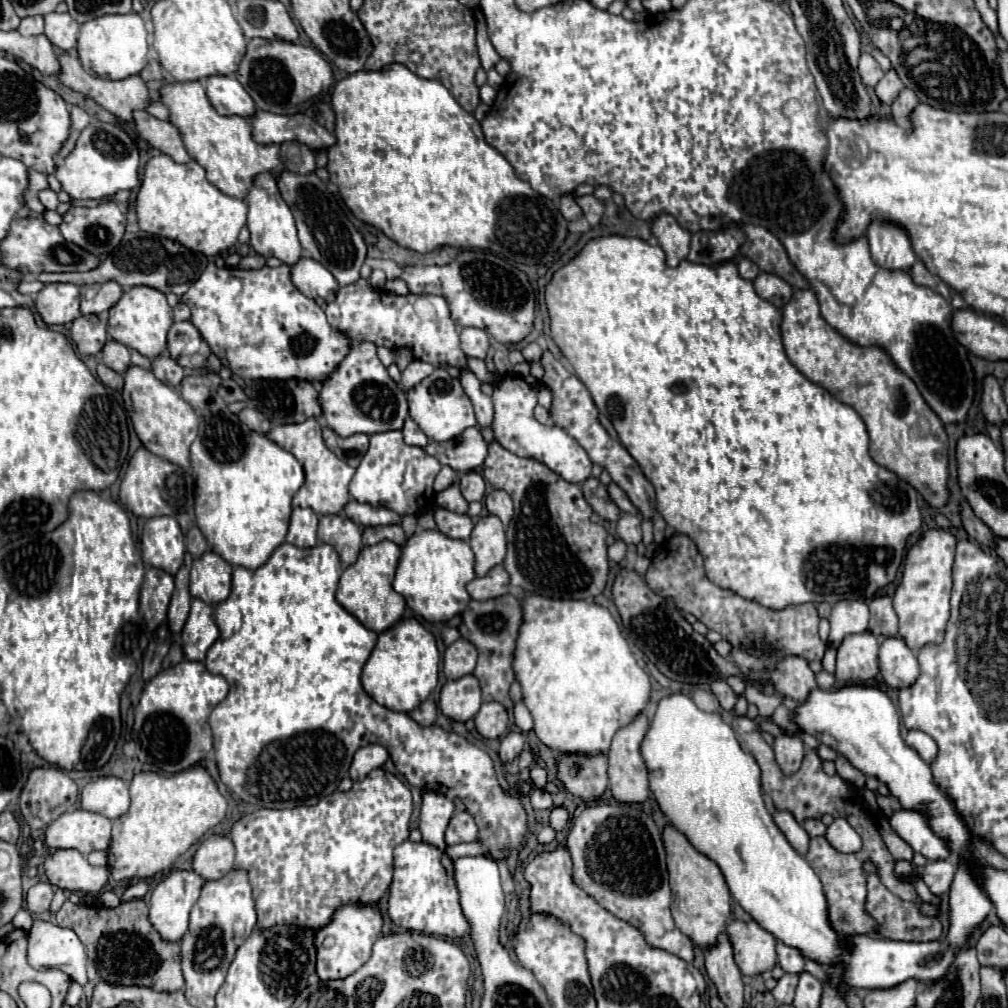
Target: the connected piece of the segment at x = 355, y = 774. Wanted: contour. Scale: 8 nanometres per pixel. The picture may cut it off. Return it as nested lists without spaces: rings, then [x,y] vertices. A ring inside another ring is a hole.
[[[368,744],[360,748],[354,756],[354,762],[350,766],[350,778],[364,780],[374,768],[380,768],[388,760],[388,750],[380,744]]]

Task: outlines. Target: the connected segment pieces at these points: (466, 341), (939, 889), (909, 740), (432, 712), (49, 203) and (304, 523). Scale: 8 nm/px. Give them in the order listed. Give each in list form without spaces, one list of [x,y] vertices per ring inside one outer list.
[[[464,328],[460,332],[460,342],[462,342],[464,354],[470,358],[484,360],[490,348],[490,336],[480,328]]]
[[[936,860],[936,862],[928,862],[924,866],[922,880],[926,882],[926,886],[930,888],[932,894],[942,896],[942,894],[946,894],[950,890],[954,874],[956,874],[956,866],[952,862]]]
[[[910,730],[906,736],[906,744],[910,744],[922,756],[922,760],[928,764],[932,764],[938,756],[938,744],[934,742],[932,736],[928,736],[922,730]]]
[[[424,700],[410,716],[420,724],[420,726],[432,726],[436,722],[436,704],[432,700]]]
[[[48,188],[48,190],[42,190],[42,192],[38,194],[38,198],[40,198],[40,202],[46,206],[46,210],[56,210],[58,204],[60,204],[56,192],[52,192],[50,188]]]
[[[294,508],[286,542],[298,548],[314,548],[318,544],[316,530],[318,530],[318,516],[310,512],[310,508]]]

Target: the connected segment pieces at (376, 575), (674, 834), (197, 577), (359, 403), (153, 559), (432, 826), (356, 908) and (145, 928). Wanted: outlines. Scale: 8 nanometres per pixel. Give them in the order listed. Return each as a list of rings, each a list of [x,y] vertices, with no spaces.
[[[384,540],[380,544],[362,548],[358,560],[352,566],[348,566],[340,576],[340,586],[338,586],[338,592],[336,592],[336,600],[352,616],[356,616],[368,630],[374,630],[378,634],[392,628],[396,622],[400,622],[400,618],[404,614],[404,608],[406,608],[404,598],[398,592],[394,592],[394,588],[392,588],[400,556],[402,556],[400,546]]]
[[[674,826],[664,828],[664,840],[666,840],[666,862],[668,862],[668,874],[670,874],[670,888],[672,888],[672,916],[682,934],[686,934],[696,946],[702,950],[708,950],[718,944],[718,936],[726,932],[726,922],[730,920],[730,890],[726,886],[726,880],[718,868],[708,856],[698,852],[682,832],[678,832]]]
[[[214,552],[194,558],[190,570],[190,594],[214,606],[228,598],[232,586],[232,566]]]
[[[370,342],[352,344],[346,360],[338,366],[338,372],[332,372],[320,390],[322,416],[328,426],[342,438],[354,434],[378,434],[400,430],[404,420],[408,418],[408,400],[406,392],[398,388],[398,384],[390,378],[388,370],[376,356],[376,346]]]
[[[172,516],[150,518],[142,530],[142,560],[172,576],[184,564],[184,534]]]
[[[424,792],[422,810],[420,810],[420,832],[422,840],[446,850],[444,832],[454,816],[454,802],[438,792]]]
[[[348,904],[346,908],[340,908],[334,914],[334,920],[316,932],[316,974],[322,982],[326,980],[336,980],[336,978],[346,978],[354,974],[368,958],[372,952],[372,944],[378,938],[382,928],[382,916],[374,908],[362,908],[362,904]]]
[[[66,900],[54,918],[58,926],[74,930],[86,944],[88,958],[94,962],[104,982],[116,986],[146,986],[154,988],[156,992],[178,992],[184,988],[180,970],[180,944],[164,942],[160,934],[152,930],[144,900],[130,900],[116,908],[78,906]]]

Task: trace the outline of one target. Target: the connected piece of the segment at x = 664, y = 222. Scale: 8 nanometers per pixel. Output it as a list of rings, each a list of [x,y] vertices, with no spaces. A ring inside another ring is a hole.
[[[658,216],[658,220],[652,222],[652,234],[656,236],[660,248],[666,252],[666,264],[670,268],[676,268],[682,260],[688,258],[692,234],[684,230],[674,220],[674,216]]]

